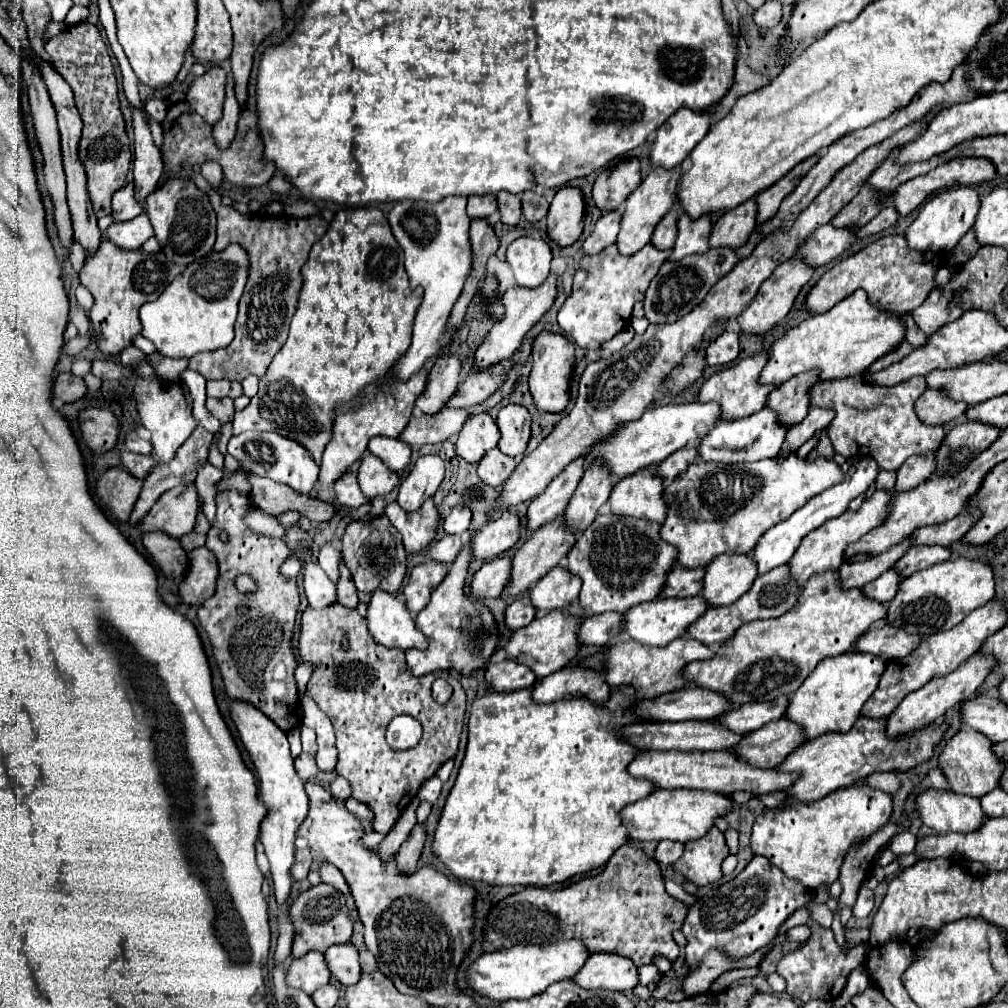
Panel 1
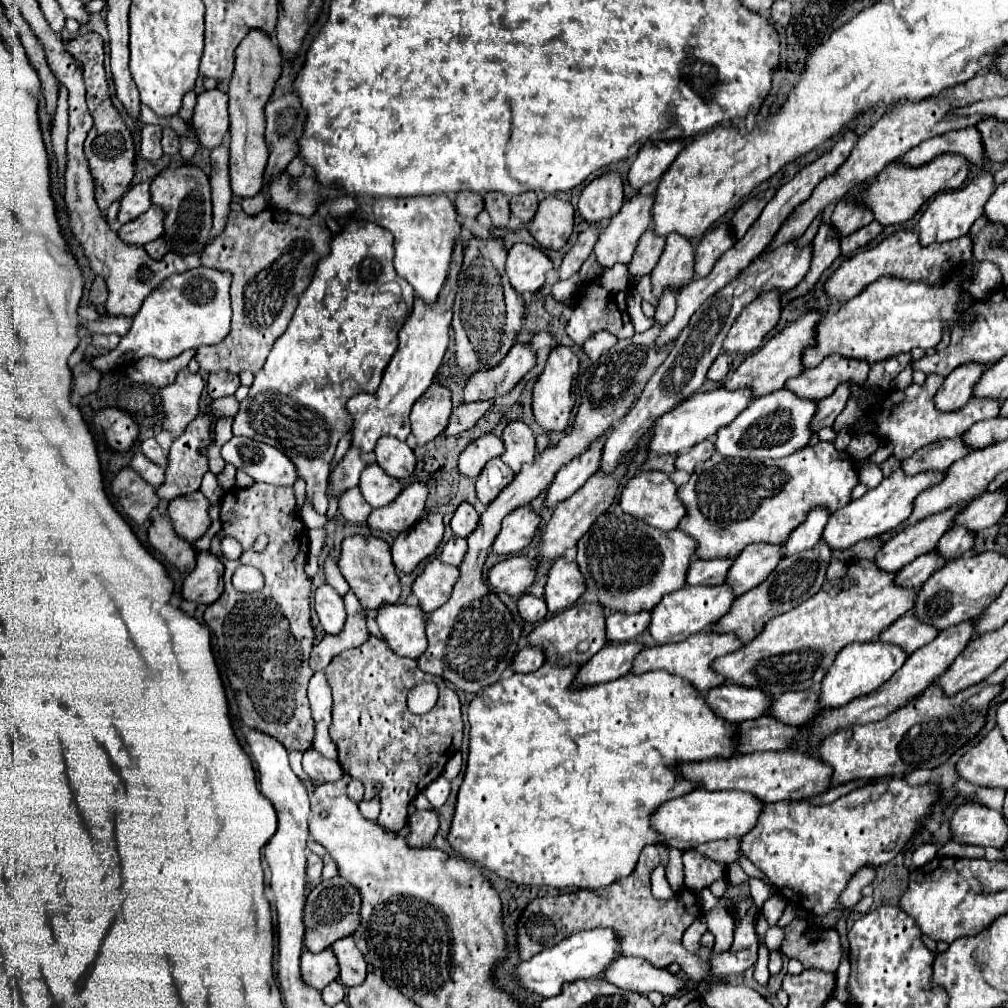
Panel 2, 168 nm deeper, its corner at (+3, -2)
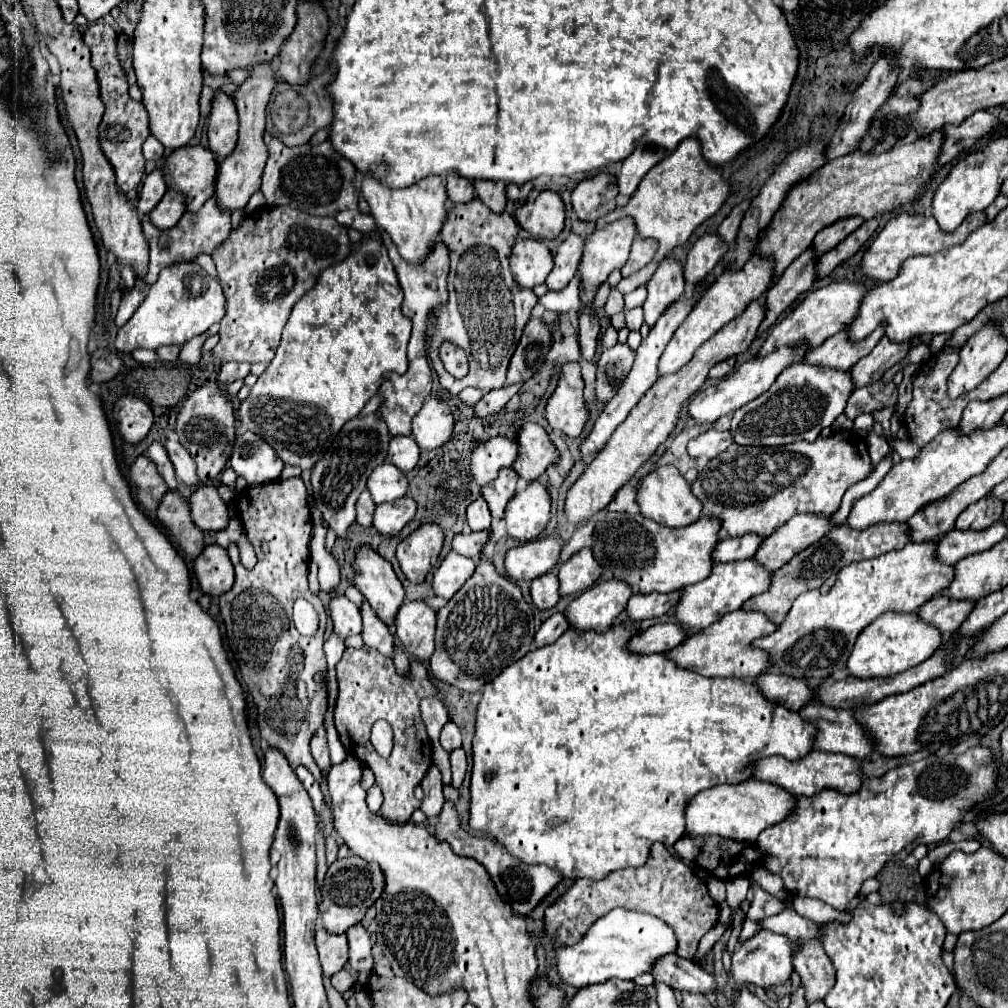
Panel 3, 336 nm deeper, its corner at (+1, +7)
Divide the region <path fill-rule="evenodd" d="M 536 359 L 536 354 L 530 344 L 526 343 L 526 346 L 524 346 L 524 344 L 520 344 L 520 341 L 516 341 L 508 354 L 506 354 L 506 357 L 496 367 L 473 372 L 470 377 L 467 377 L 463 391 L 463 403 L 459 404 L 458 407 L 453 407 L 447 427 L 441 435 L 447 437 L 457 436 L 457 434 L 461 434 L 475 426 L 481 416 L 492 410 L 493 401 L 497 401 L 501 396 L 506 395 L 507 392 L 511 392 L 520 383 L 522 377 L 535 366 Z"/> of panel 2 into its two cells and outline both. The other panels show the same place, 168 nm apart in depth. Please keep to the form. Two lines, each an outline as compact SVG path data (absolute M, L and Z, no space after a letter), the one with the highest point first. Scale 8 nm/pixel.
M516 341L506 357L496 367L473 372L467 377L463 391L463 403L497 401L520 383L536 362L536 354L530 344Z
M481 401L473 403L461 403L451 410L446 429L441 435L451 437L461 434L476 425L478 419L492 410L493 401Z

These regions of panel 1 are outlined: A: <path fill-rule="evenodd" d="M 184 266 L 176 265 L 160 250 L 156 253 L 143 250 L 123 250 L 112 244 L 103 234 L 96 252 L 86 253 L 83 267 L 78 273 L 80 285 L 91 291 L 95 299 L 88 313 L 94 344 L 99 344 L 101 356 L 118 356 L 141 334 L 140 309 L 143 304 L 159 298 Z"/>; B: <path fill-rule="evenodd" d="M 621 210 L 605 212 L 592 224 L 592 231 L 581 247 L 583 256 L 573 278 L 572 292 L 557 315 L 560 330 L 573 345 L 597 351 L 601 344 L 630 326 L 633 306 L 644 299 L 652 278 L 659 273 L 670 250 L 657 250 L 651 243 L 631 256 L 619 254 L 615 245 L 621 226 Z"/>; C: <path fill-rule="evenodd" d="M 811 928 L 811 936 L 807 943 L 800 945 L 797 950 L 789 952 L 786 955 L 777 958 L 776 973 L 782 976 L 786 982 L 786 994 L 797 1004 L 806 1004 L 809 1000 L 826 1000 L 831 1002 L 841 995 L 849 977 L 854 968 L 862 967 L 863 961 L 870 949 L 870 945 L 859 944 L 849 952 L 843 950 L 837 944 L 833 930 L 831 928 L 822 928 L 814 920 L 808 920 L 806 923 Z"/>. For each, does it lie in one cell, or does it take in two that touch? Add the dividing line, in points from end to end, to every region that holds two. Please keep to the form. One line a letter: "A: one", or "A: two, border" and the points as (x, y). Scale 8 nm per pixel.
A: one
B: two, border (614, 244), (608, 245), (597, 253), (583, 255)
C: one

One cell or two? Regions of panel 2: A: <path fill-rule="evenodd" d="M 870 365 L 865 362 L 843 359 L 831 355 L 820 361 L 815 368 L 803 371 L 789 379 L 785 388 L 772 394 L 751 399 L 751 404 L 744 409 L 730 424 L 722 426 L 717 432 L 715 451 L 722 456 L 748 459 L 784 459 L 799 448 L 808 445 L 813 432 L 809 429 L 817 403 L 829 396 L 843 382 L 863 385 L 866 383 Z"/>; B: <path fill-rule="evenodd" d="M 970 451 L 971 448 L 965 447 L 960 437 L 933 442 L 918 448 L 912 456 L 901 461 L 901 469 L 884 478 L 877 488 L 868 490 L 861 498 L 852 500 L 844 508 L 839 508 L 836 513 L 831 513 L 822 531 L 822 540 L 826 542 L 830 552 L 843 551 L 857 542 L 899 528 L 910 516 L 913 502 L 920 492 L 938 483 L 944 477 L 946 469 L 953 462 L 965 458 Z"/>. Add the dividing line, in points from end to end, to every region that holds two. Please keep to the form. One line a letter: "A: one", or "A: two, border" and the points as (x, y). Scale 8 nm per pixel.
A: two, border (785, 388), (797, 397), (817, 402)
B: two, border (900, 469), (907, 475), (928, 471), (944, 471)

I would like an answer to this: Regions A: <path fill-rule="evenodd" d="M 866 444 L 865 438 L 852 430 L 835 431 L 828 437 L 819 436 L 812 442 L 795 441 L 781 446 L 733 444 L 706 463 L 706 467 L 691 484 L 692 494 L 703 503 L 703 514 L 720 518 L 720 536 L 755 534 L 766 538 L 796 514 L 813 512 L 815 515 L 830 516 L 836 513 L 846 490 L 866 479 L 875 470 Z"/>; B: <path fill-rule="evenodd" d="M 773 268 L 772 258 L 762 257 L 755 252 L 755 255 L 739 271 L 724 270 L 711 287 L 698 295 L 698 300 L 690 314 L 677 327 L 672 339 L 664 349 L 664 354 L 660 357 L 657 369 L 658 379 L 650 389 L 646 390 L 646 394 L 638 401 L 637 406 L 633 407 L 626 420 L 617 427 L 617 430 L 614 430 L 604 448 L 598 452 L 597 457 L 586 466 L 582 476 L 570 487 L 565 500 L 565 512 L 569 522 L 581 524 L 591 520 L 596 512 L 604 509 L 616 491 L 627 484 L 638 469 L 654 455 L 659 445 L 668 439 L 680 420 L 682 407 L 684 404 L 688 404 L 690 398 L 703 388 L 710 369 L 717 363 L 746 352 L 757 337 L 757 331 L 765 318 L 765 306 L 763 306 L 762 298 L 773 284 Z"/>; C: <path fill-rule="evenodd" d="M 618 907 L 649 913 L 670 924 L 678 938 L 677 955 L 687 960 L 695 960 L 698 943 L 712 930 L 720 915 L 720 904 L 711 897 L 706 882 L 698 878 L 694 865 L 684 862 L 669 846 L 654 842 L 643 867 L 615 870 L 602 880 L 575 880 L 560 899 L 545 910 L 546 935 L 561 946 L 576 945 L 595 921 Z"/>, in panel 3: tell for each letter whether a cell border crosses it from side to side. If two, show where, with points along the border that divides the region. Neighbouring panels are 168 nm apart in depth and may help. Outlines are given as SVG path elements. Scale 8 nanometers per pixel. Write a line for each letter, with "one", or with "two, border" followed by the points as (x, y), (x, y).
A: one
B: two, border (761, 300), (753, 300), (741, 312), (726, 322), (678, 370), (659, 376)
C: one

